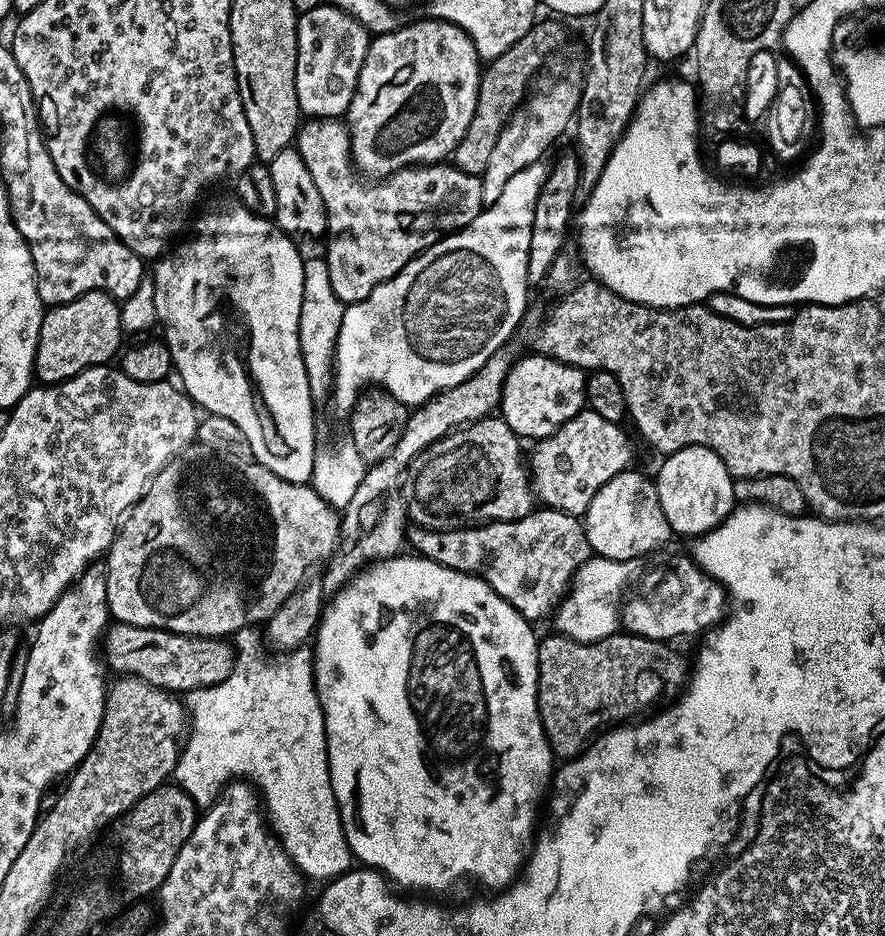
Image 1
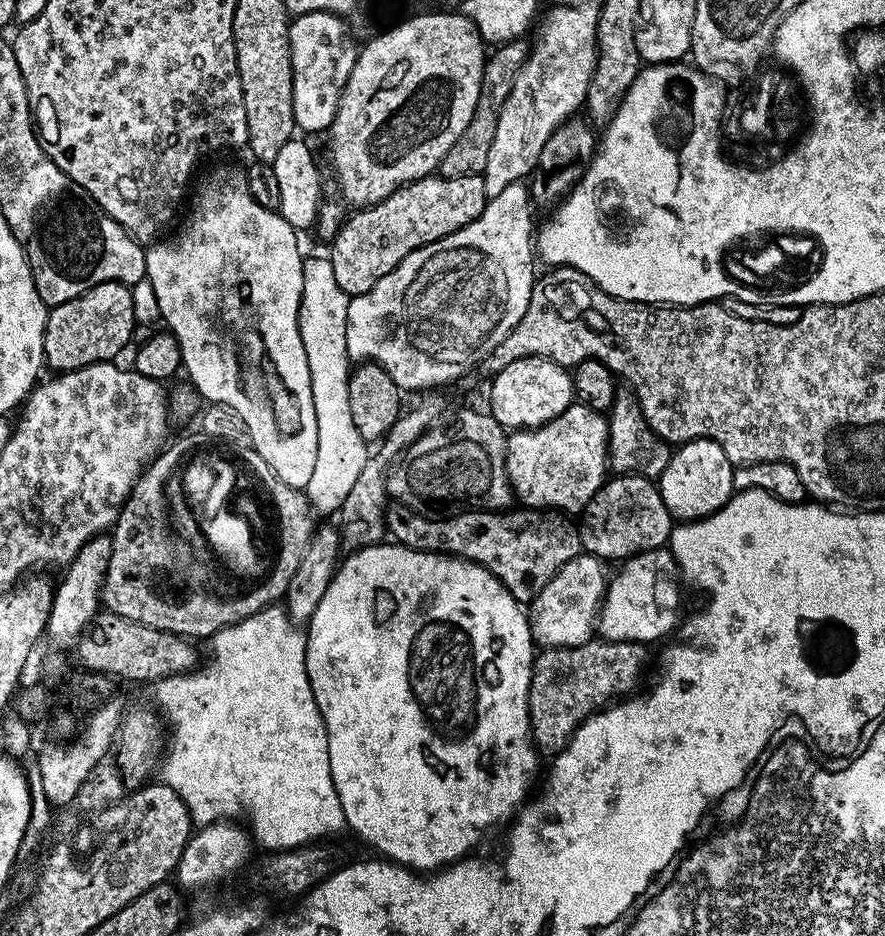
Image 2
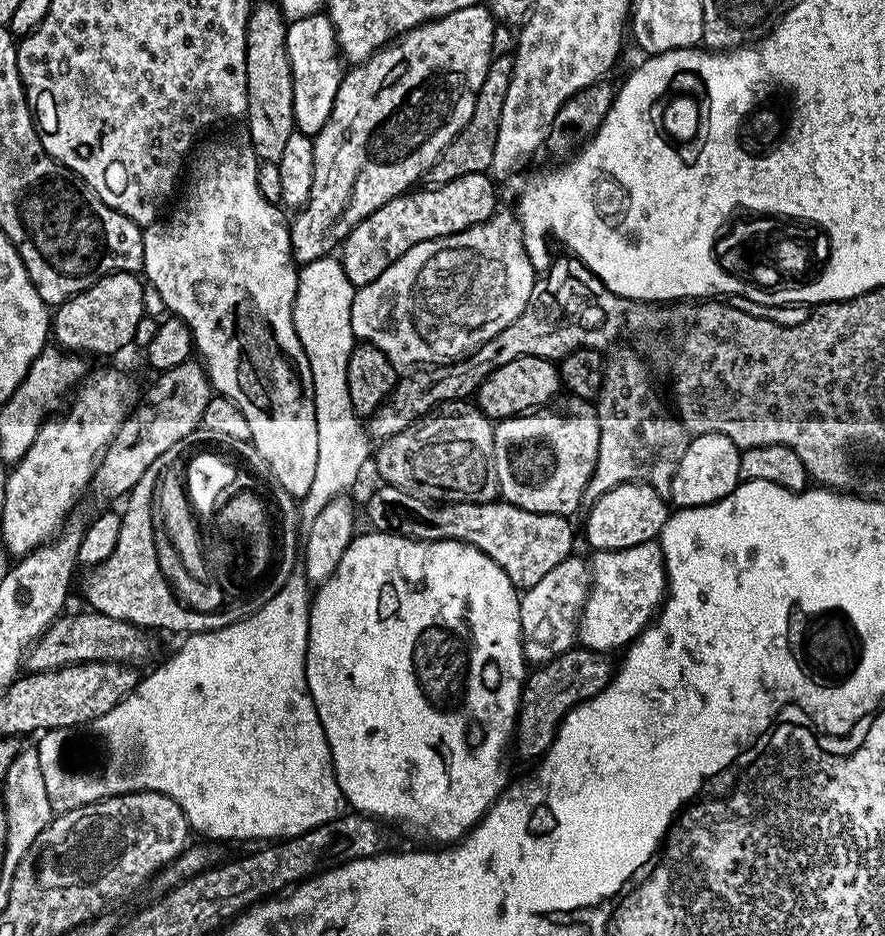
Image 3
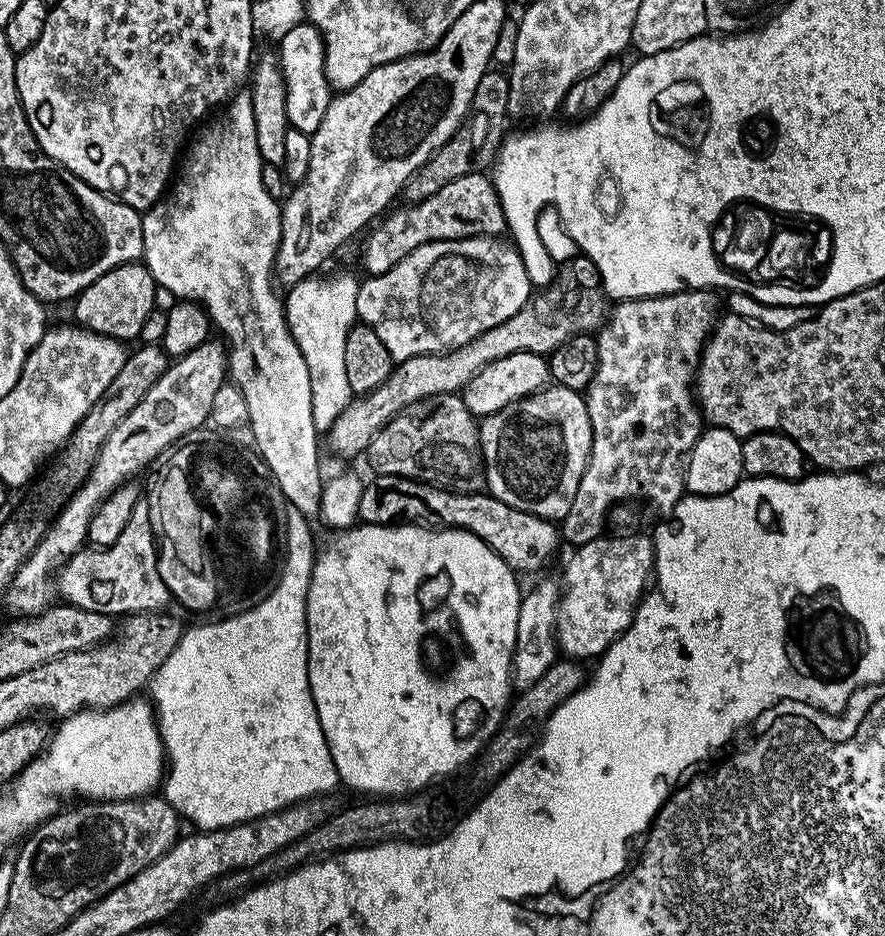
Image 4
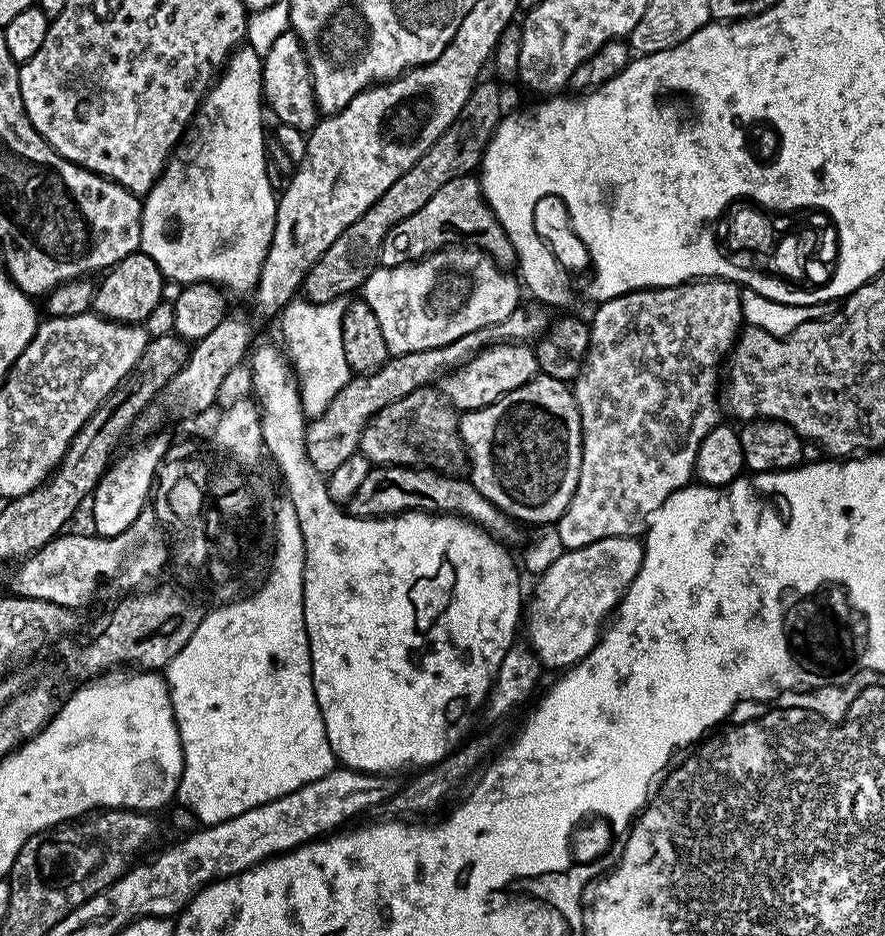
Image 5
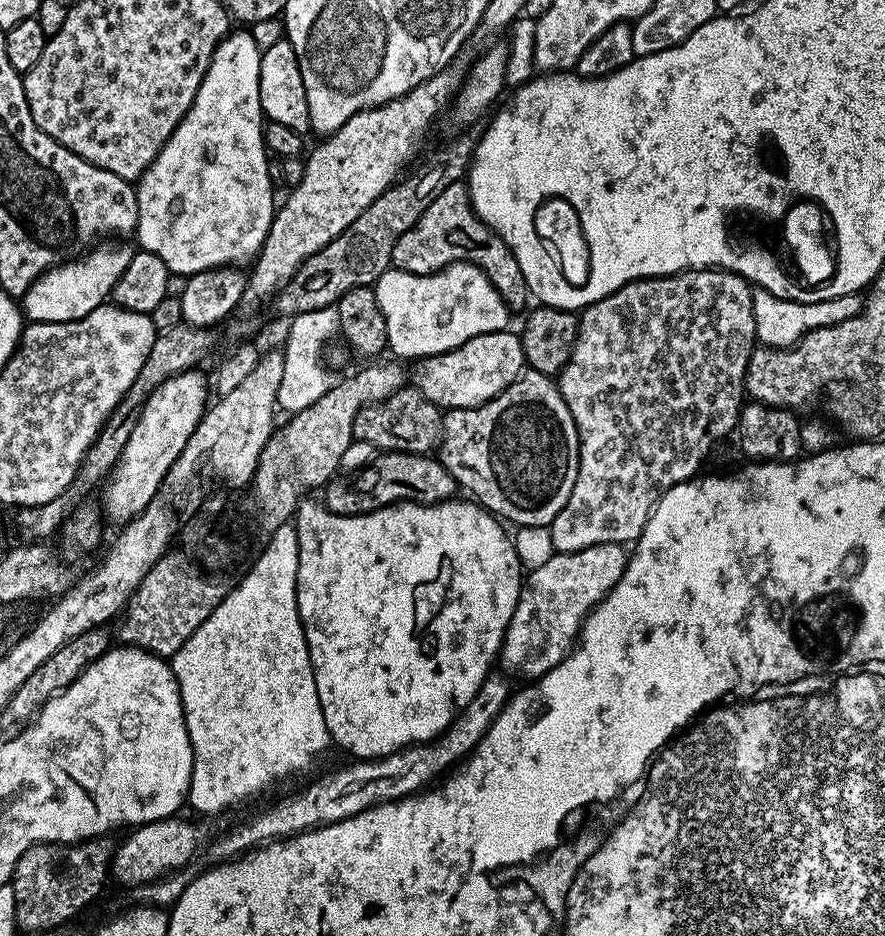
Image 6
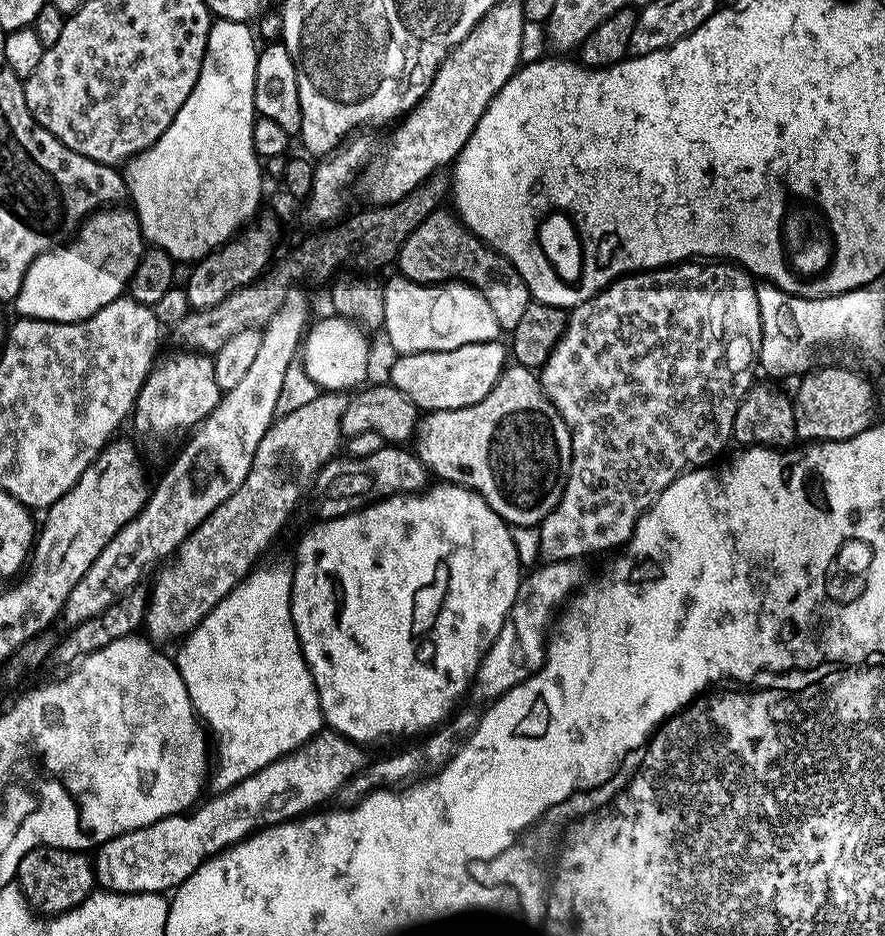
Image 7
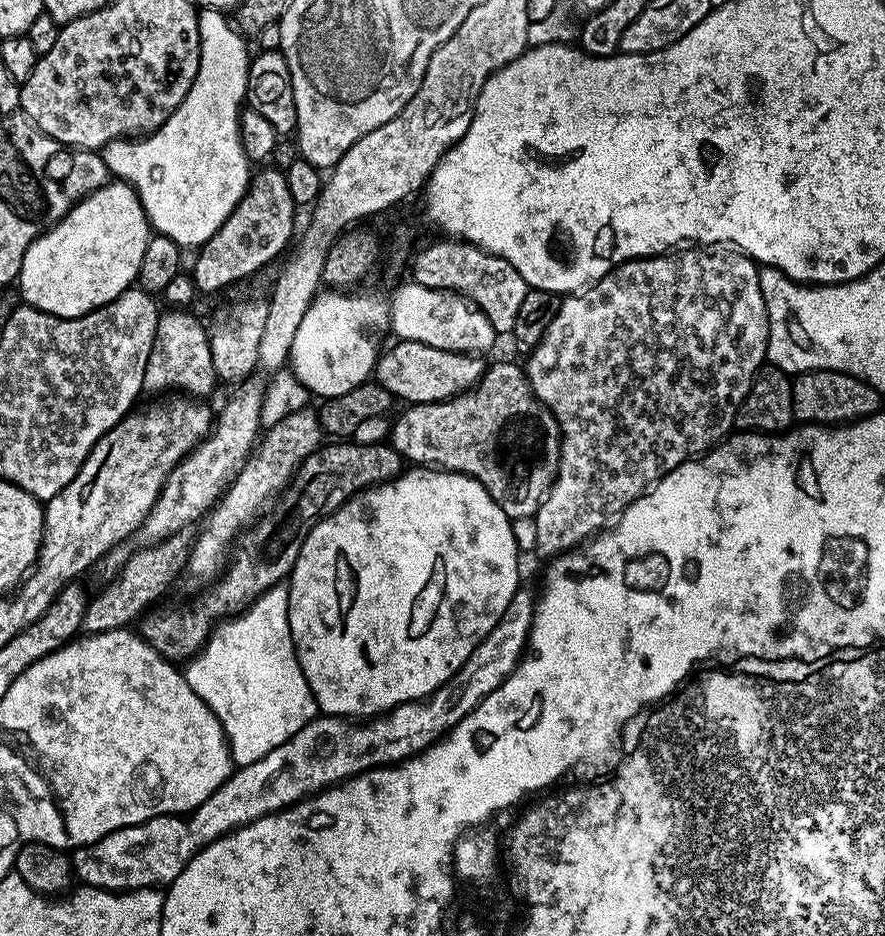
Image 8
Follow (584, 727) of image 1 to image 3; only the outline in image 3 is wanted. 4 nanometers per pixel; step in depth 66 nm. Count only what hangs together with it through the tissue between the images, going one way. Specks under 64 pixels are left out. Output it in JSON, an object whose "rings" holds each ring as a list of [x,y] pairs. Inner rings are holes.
{"rings":[[[574,646],[550,662],[533,667],[527,673],[524,688],[520,692],[520,709],[516,715],[514,752],[524,760],[536,762],[543,757],[554,742],[556,731],[566,714],[577,708],[583,700],[598,695],[612,680],[614,664],[603,652],[591,652],[589,648]]]}

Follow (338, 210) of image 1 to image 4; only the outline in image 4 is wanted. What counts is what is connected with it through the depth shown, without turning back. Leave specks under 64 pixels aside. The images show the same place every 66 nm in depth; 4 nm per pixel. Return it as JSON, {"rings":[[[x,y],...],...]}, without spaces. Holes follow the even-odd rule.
{"rings":[[[471,172],[462,178],[454,178],[454,182],[450,182],[450,186],[442,186],[438,194],[403,207],[397,212],[389,211],[367,233],[369,236],[364,244],[364,268],[368,276],[386,274],[386,270],[402,262],[402,258],[423,244],[435,240],[461,240],[467,236],[500,238],[505,235],[508,226],[496,186],[484,172]]]}

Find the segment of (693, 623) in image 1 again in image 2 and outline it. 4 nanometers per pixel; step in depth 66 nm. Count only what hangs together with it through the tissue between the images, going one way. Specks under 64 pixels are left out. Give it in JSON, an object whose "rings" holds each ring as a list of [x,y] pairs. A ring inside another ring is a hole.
{"rings":[[[667,547],[650,548],[629,556],[619,566],[620,572],[612,572],[608,587],[604,590],[604,602],[600,606],[598,632],[605,640],[618,642],[634,642],[635,644],[651,645],[651,640],[663,641],[667,632],[675,633],[681,623],[680,616],[680,584],[676,560]]]}

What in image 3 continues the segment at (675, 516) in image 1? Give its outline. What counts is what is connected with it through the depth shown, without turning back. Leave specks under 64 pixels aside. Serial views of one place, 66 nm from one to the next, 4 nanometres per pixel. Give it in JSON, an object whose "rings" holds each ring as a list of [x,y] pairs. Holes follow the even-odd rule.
{"rings":[[[724,434],[695,435],[689,441],[671,482],[671,490],[668,493],[669,499],[674,502],[671,500],[671,503],[679,508],[693,508],[713,504],[726,494],[732,493],[741,483],[740,454],[741,449],[734,446],[734,442]]]}

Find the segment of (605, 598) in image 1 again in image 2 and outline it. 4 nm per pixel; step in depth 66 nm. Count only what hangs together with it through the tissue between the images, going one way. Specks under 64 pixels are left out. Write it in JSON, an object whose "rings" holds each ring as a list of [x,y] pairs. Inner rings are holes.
{"rings":[[[581,554],[570,558],[570,562],[566,562],[566,566],[562,566],[546,586],[542,586],[530,604],[532,639],[541,649],[582,646],[593,639],[600,606],[604,602],[604,590],[610,579],[609,573],[604,573],[604,566],[605,561],[600,557]]]}

